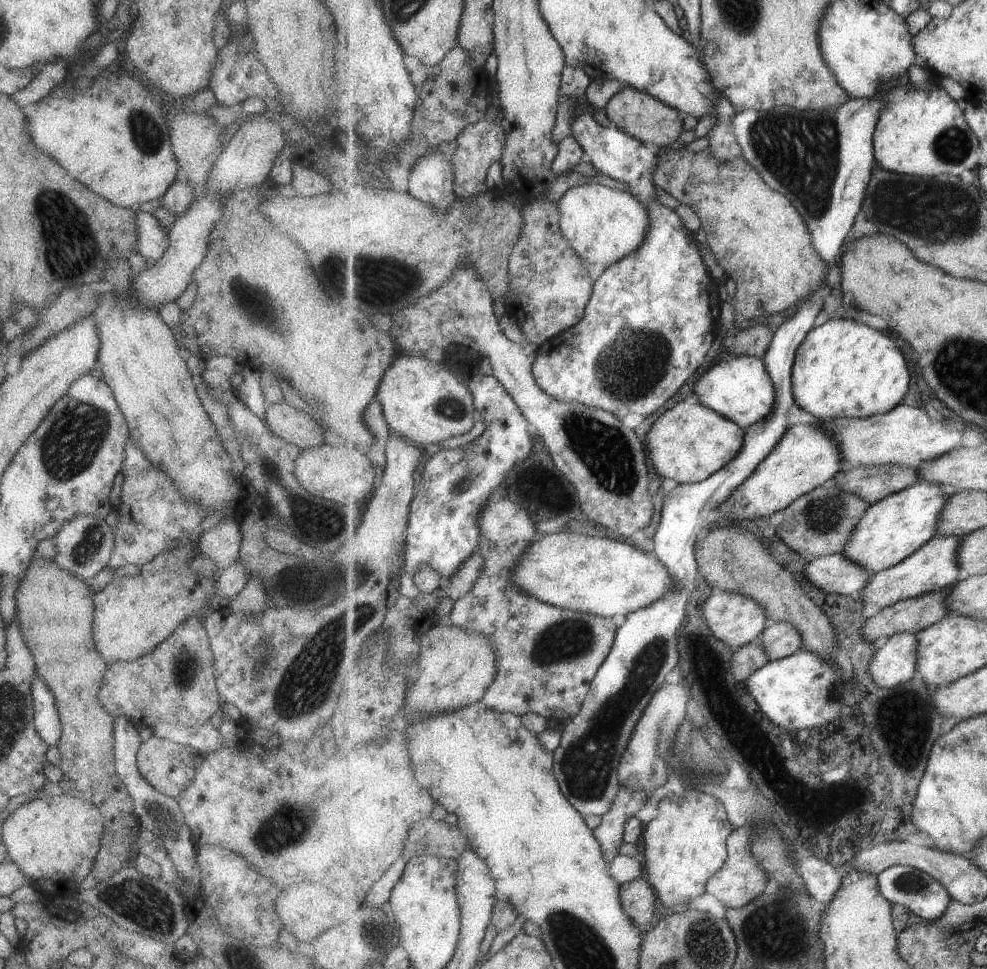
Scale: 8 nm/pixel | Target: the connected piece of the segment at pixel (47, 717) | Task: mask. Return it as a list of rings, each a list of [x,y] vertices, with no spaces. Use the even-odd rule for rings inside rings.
[[[37,675],[33,676],[30,689],[34,730],[45,745],[57,745],[62,729],[55,709],[53,693]]]

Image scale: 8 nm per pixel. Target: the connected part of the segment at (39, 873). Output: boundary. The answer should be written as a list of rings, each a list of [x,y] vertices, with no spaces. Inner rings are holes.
[[[68,795],[59,796],[45,796],[41,799],[34,799],[33,801],[22,802],[19,807],[14,810],[3,820],[1,824],[2,831],[2,844],[7,851],[7,860],[12,861],[19,869],[20,872],[28,879],[28,885],[35,888],[41,896],[51,897],[52,899],[63,898],[64,896],[70,897],[75,892],[78,892],[78,884],[83,878],[87,876],[92,870],[94,859],[99,851],[100,840],[104,832],[104,820],[97,807],[92,802],[83,799],[77,799]]]

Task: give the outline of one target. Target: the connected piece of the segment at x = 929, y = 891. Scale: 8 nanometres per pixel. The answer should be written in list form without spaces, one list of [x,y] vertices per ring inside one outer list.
[[[894,865],[885,870],[878,878],[881,893],[886,900],[889,900],[889,903],[903,905],[913,914],[926,919],[927,922],[942,918],[948,910],[949,904],[952,904],[953,898],[948,889],[940,881],[920,869],[908,865]]]

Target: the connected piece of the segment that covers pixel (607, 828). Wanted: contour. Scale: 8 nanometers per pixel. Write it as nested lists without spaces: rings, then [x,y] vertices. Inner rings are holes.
[[[621,785],[612,808],[601,816],[601,824],[594,829],[594,836],[600,841],[609,863],[620,855],[623,843],[623,828],[631,816],[636,815],[645,807],[643,794],[630,787]]]

